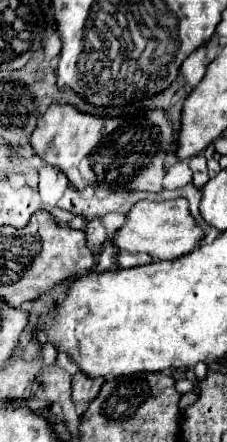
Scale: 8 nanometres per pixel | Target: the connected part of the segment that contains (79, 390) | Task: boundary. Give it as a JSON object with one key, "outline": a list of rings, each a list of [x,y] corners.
{"outline":[[[76,372],[72,380],[72,398],[74,402],[90,402],[98,396],[104,378],[90,378],[84,372]]]}

